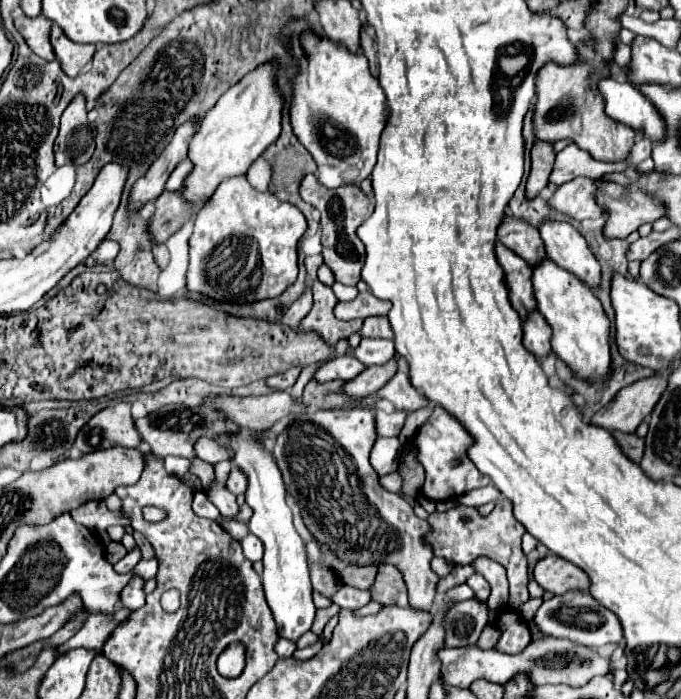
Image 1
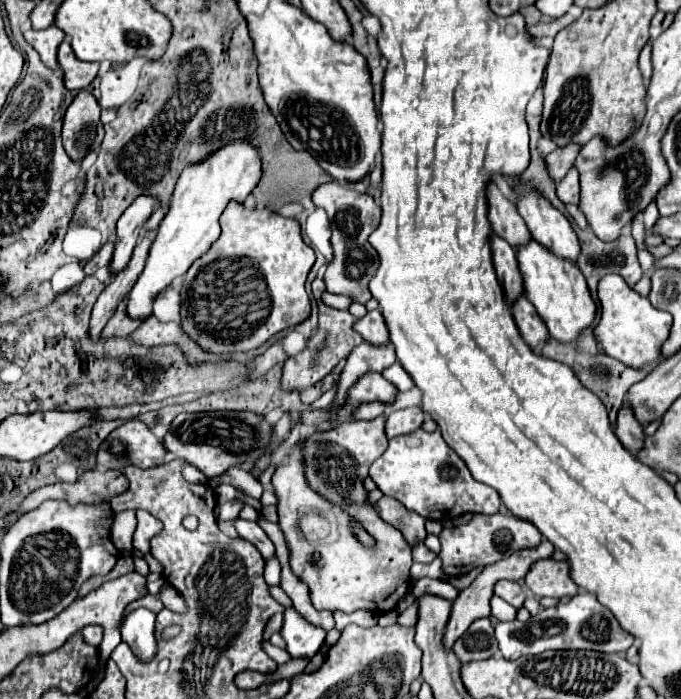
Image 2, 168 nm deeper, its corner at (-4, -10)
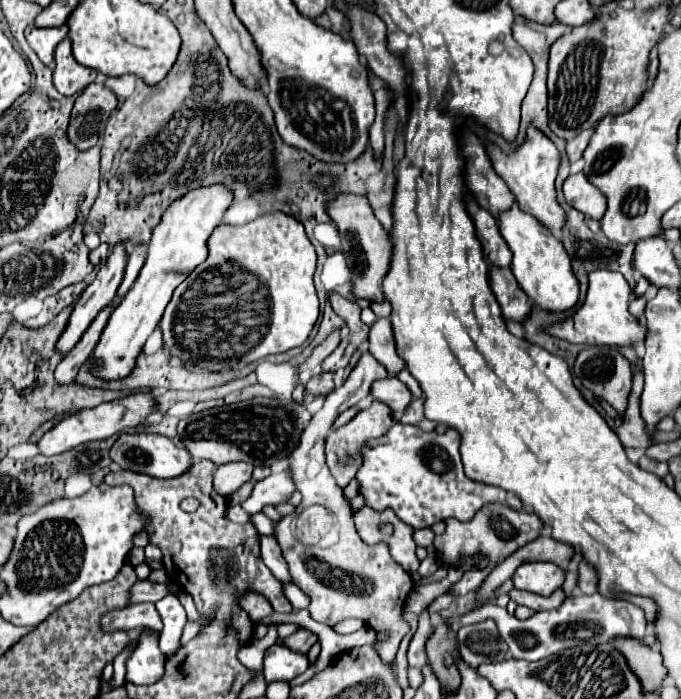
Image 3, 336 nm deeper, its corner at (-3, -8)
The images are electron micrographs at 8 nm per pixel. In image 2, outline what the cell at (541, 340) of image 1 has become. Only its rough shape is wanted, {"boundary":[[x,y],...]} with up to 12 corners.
{"boundary":[[524,295],[512,303],[512,317],[532,349],[546,343],[546,325]]}

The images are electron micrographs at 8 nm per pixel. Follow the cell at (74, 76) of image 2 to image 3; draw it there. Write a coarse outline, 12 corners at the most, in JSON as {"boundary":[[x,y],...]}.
{"boundary":[[71,41],[55,49],[53,83],[59,93],[75,95],[91,85],[95,69],[71,53]]}

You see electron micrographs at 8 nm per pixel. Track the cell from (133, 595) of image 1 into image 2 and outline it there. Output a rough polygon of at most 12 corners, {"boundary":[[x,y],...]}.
{"boundary":[[152,611],[126,617],[120,635],[148,663],[156,655]]}

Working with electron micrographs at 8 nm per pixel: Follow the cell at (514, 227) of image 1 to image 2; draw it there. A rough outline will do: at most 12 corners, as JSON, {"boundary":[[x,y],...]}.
{"boundary":[[488,183],[488,219],[512,247],[530,231],[496,183]]}

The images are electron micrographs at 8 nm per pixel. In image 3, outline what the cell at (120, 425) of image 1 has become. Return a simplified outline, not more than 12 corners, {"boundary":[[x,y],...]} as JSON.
{"boundary":[[121,433],[109,457],[121,469],[177,477],[193,459],[157,433]]}

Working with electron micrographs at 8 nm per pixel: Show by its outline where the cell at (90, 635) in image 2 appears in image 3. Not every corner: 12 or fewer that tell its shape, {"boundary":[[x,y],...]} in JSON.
{"boundary":[[133,603],[101,617],[105,633],[161,631],[155,603]]}

